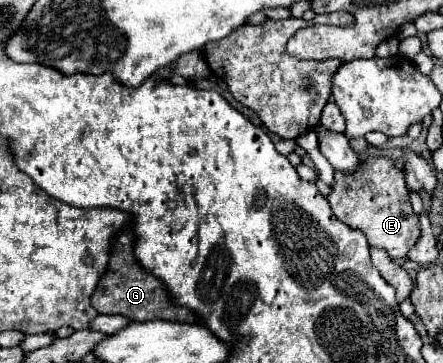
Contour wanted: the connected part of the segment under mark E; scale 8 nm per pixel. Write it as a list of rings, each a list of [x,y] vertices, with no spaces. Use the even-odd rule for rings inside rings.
[[[369,156],[363,160],[357,174],[335,174],[335,186],[327,200],[343,224],[361,230],[371,248],[387,250],[393,260],[405,258],[421,236],[419,216],[409,204],[409,190],[403,180],[403,172],[395,168],[389,158]]]

